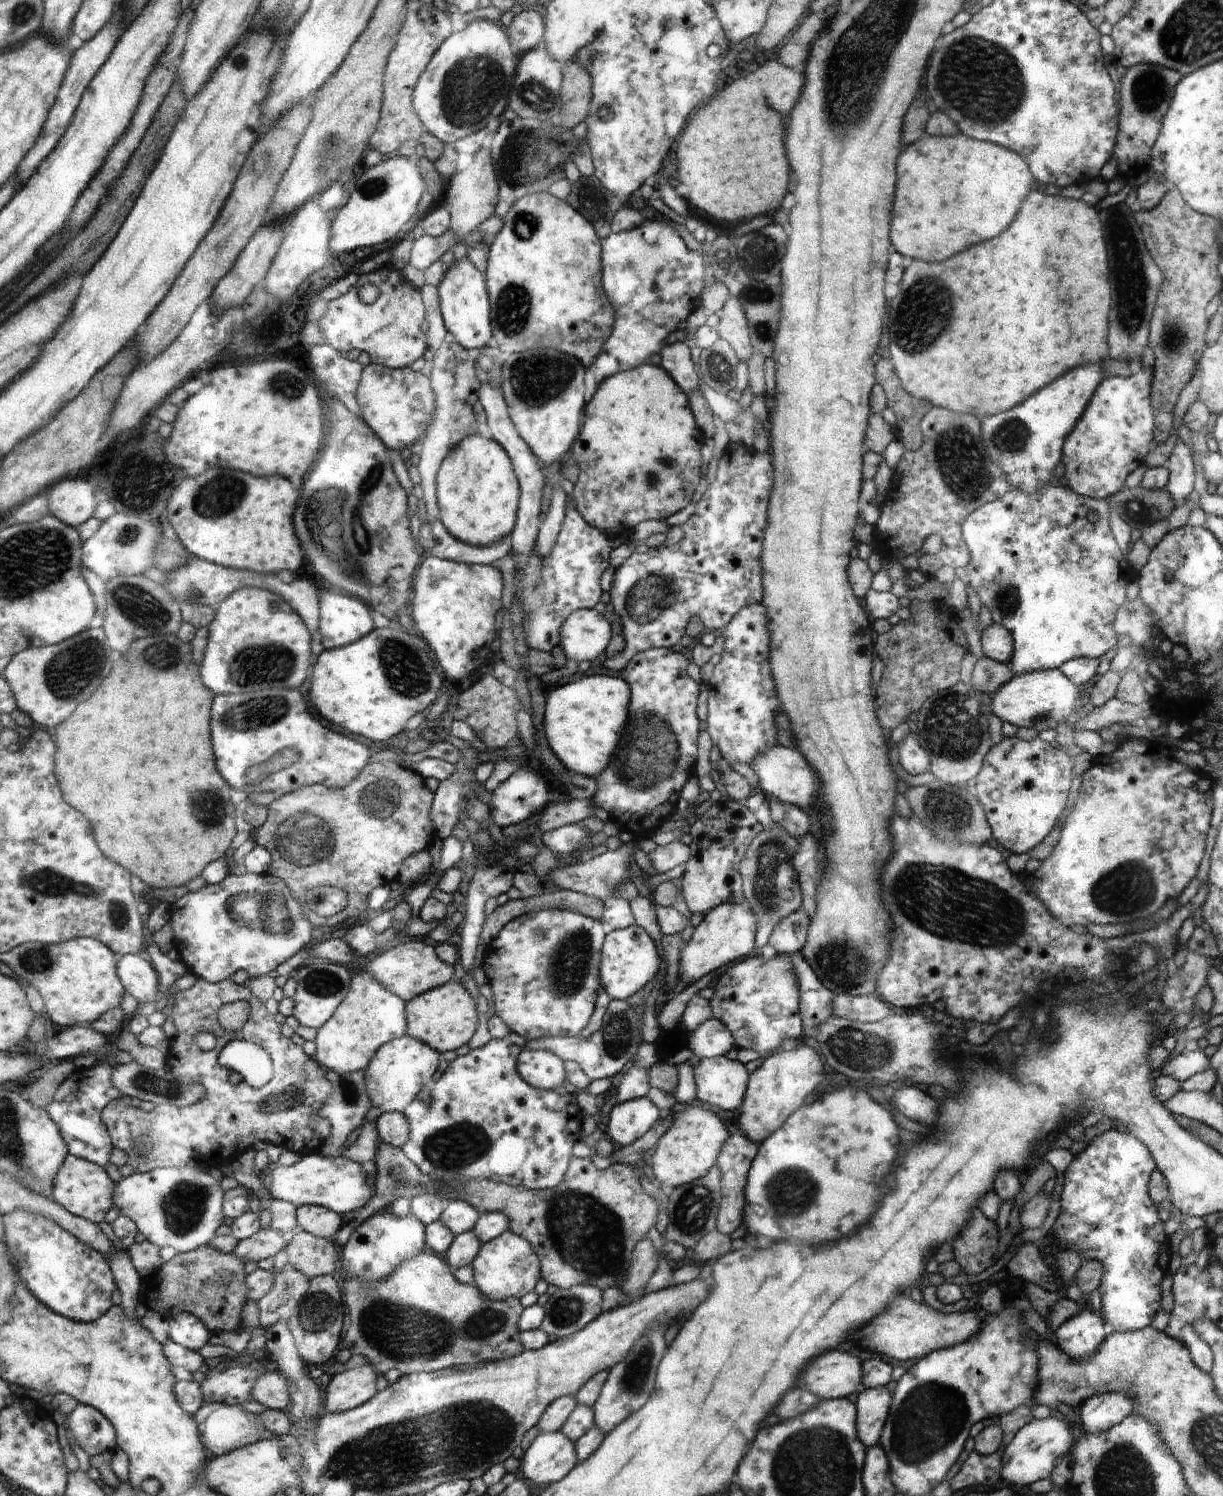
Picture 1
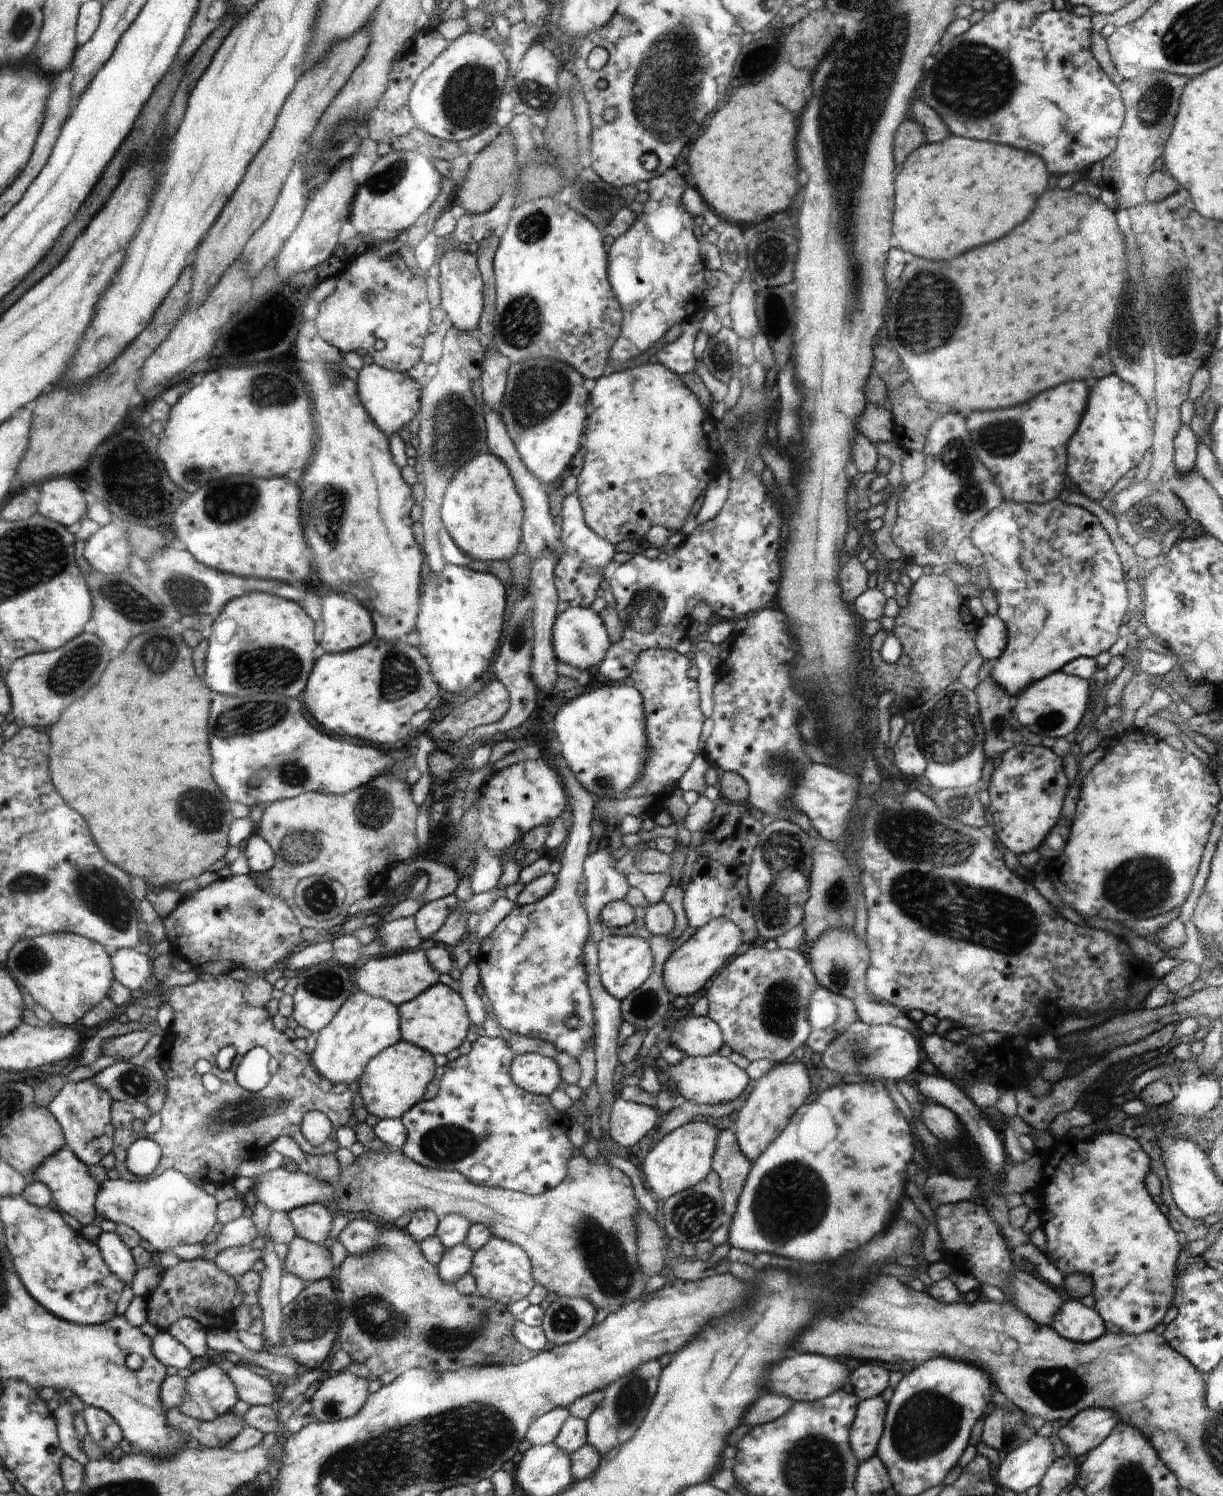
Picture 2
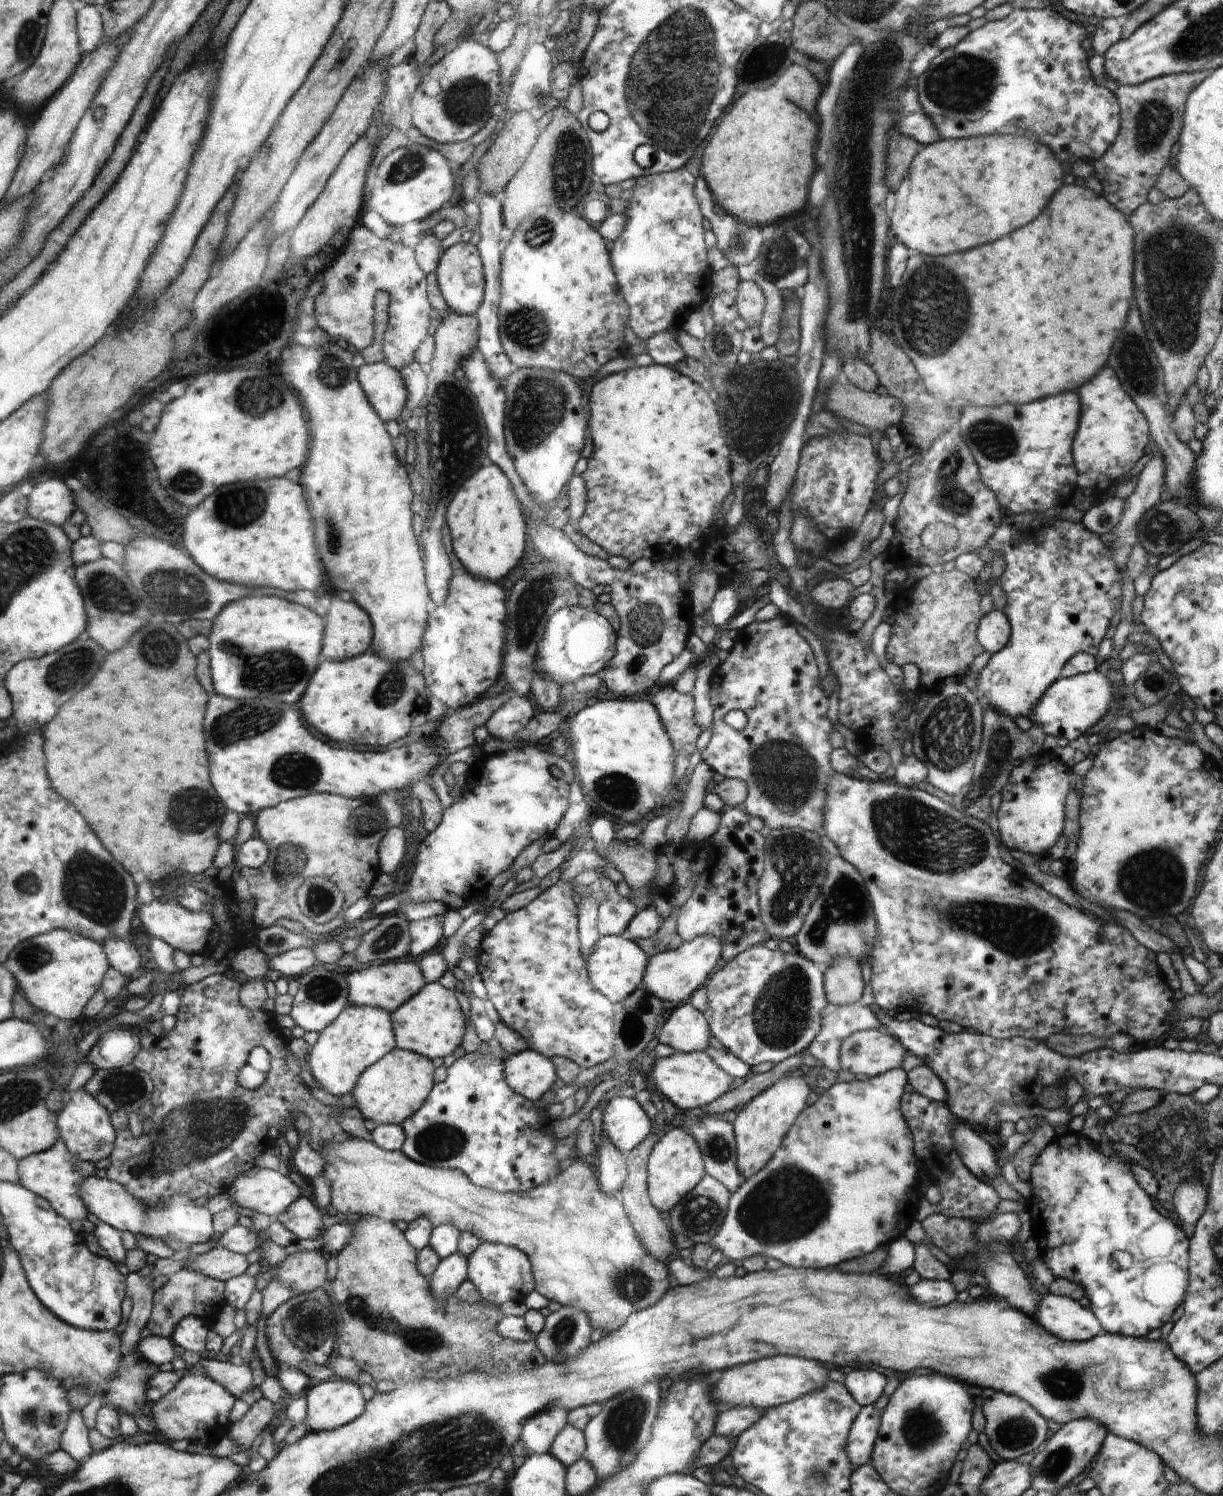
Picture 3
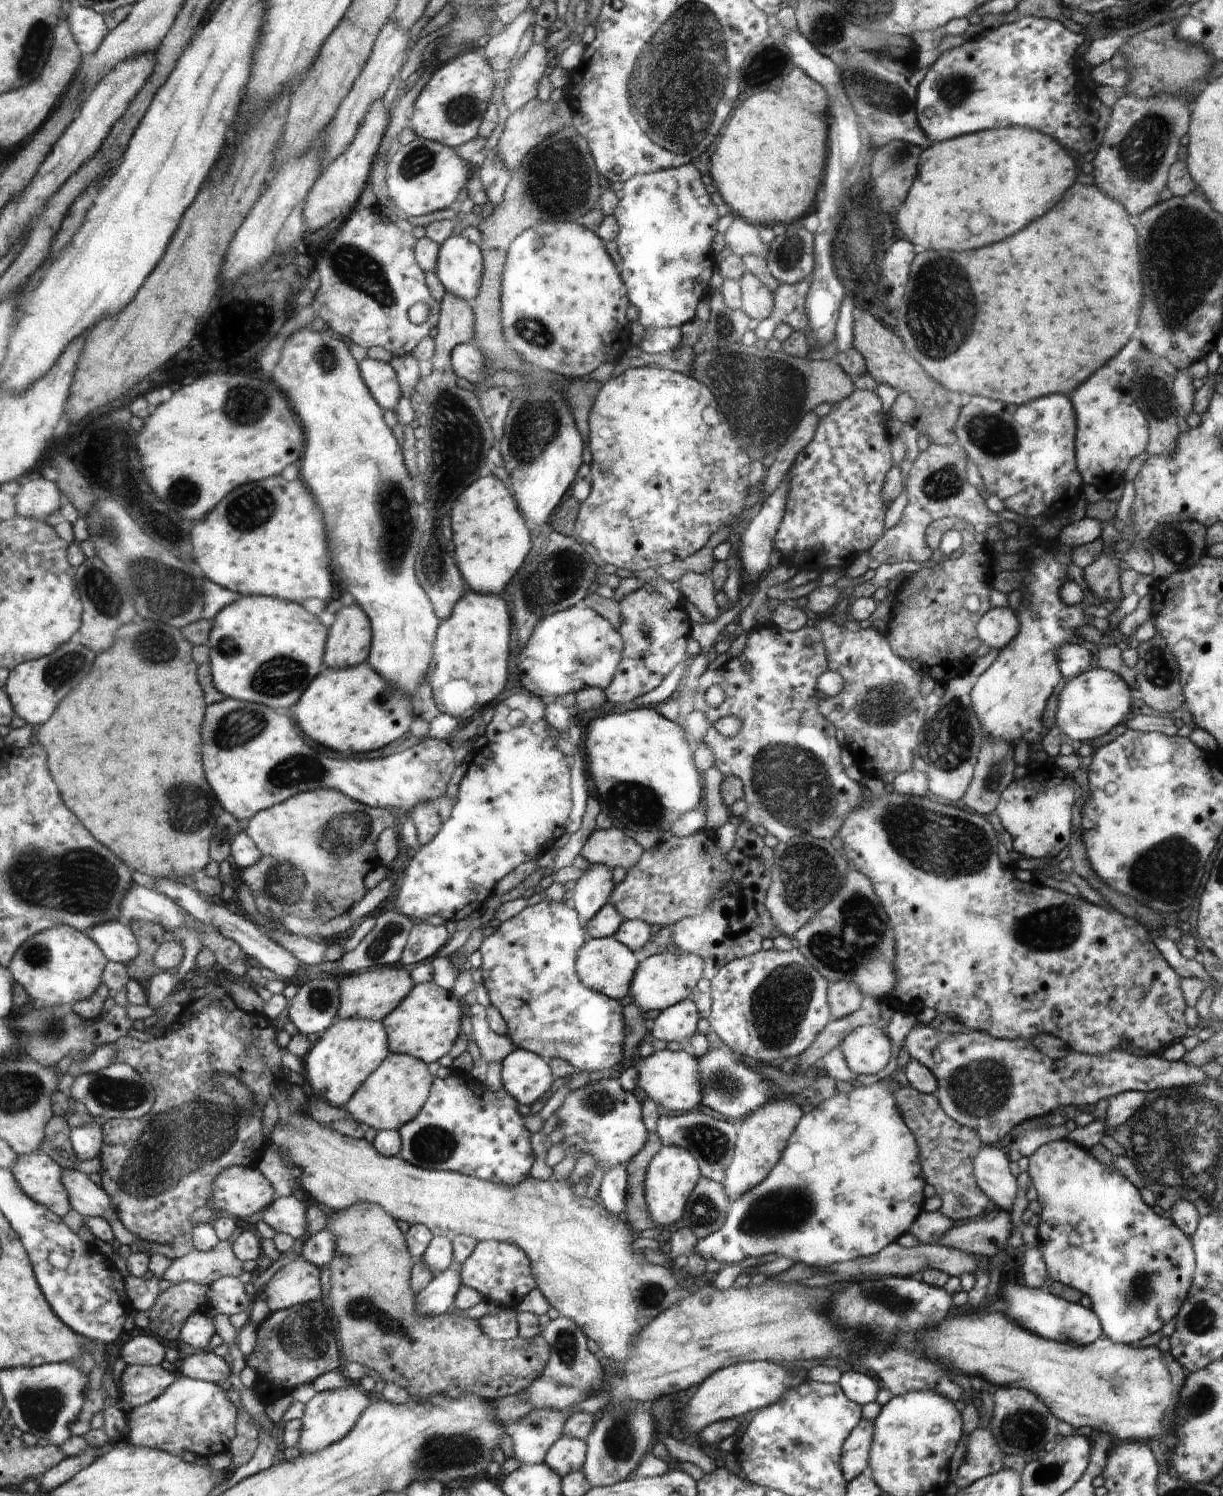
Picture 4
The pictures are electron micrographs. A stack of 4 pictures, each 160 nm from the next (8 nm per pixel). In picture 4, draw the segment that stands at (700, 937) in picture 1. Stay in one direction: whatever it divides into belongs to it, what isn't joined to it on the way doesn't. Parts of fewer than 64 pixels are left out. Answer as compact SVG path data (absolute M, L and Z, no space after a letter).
M676 951L652 955L642 961L634 975L629 996L634 998L634 1004L638 1005L645 1013L650 1010L664 1010L665 1008L681 1003L688 999L697 984L704 978L705 960L696 953Z

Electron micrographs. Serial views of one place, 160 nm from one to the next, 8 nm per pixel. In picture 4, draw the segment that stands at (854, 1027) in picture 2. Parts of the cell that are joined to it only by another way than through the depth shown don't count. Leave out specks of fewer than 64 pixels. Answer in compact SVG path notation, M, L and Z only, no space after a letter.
M883 1025L855 1028L839 1044L848 1068L857 1076L880 1072L890 1056L890 1040L882 1034Z

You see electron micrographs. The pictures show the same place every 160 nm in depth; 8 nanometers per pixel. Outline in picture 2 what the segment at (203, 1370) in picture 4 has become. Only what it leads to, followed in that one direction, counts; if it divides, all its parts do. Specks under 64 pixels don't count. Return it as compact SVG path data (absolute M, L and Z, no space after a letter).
M246 1364L227 1365L225 1370L236 1385L238 1396L250 1406L270 1405L281 1395L270 1380L250 1371Z

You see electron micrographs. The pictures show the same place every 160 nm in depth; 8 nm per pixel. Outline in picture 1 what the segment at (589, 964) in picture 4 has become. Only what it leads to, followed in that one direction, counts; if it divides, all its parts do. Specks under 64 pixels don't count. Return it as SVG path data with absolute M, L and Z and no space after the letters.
M636 924L624 929L608 929L602 956L602 981L610 999L628 999L630 994L643 990L656 976L660 966L660 958L652 938Z

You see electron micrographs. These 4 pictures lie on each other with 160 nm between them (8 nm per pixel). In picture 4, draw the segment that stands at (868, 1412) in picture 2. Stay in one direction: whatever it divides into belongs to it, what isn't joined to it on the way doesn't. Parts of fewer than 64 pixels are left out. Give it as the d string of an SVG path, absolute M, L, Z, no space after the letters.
M862 1420L858 1432L846 1441L846 1456L841 1456L841 1464L846 1464L846 1480L856 1479L869 1471L869 1455L872 1451L874 1421Z

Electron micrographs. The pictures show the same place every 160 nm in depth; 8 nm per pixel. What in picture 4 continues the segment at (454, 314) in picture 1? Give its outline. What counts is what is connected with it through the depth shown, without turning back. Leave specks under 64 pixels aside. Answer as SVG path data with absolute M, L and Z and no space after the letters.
M450 235L441 244L435 273L448 293L472 302L480 292L482 254L476 243L461 235Z

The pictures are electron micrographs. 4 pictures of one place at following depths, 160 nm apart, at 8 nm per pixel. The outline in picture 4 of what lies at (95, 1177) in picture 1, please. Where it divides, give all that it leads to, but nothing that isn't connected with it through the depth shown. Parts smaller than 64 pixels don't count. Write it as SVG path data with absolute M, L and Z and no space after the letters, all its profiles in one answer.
M32 1153L19 1155L18 1162L12 1168L13 1173L22 1188L35 1201L51 1208L60 1216L68 1216L73 1208L73 1200L69 1193L65 1178L65 1168L46 1153Z

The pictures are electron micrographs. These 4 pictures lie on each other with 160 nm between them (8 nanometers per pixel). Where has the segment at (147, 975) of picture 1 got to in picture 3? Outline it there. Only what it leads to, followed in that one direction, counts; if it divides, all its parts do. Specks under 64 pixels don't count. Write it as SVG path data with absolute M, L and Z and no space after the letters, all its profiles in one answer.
M114 937L104 942L104 945L112 966L120 970L123 975L134 976L142 968L144 964L142 954L132 942Z

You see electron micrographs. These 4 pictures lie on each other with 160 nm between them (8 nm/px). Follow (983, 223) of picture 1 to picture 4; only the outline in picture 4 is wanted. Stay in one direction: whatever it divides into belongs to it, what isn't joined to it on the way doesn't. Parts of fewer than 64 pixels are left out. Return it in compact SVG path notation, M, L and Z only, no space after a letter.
M1000 128L1000 130L986 130L986 132L976 132L970 136L960 136L948 142L935 142L928 147L924 152L919 154L922 156L922 168L918 172L918 178L922 180L914 180L914 188L910 188L910 200L905 200L906 204L902 203L896 208L892 219L895 224L902 230L904 238L908 239L920 252L920 248L924 250L976 250L980 246L988 246L992 242L1004 240L1012 234L1016 234L1018 230L1022 230L1026 224L1030 224L1032 220L1040 218L1042 214L1046 214L1054 204L1058 204L1066 192L1066 188L1070 188L1076 180L1076 162L1072 160L1072 156L1050 136L1030 130L1030 128Z

